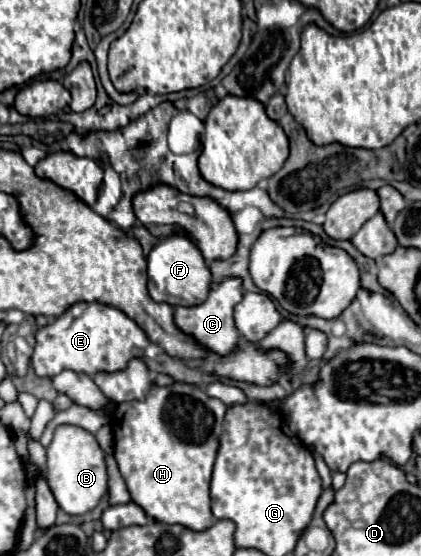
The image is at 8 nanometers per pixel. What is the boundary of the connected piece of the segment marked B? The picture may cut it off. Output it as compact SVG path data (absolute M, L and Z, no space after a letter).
M59 425L53 441L47 447L47 483L55 495L57 505L69 515L83 515L97 507L107 493L107 465L105 455L89 431L75 425Z

